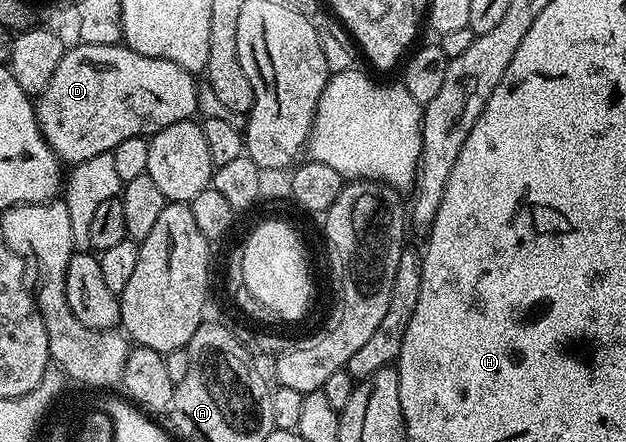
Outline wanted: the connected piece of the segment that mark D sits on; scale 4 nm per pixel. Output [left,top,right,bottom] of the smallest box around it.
[35,43,201,167]

